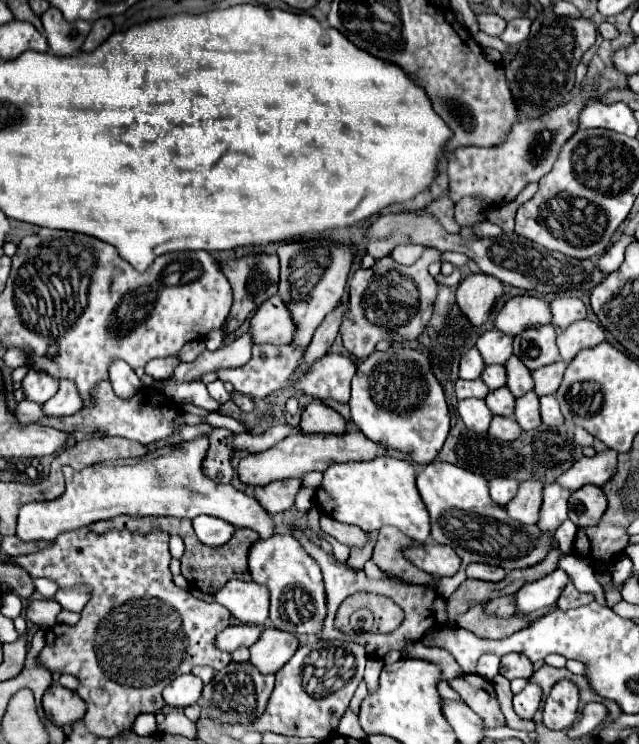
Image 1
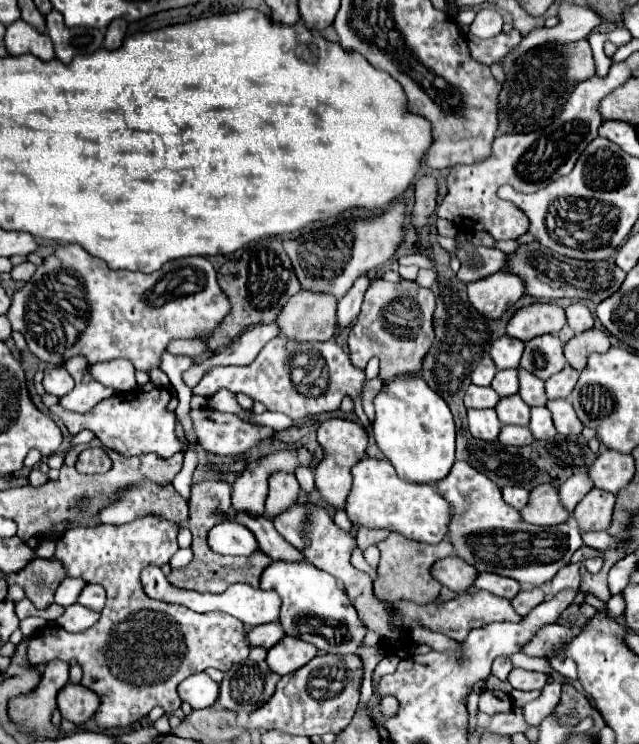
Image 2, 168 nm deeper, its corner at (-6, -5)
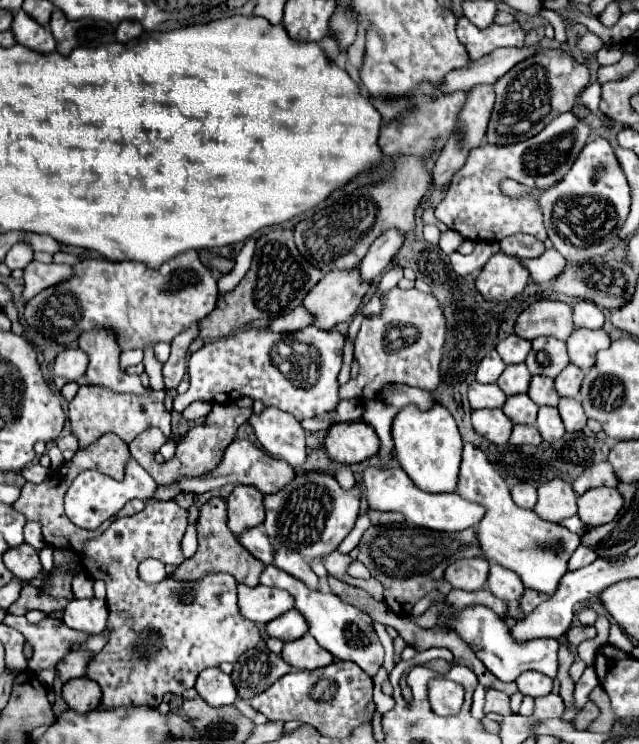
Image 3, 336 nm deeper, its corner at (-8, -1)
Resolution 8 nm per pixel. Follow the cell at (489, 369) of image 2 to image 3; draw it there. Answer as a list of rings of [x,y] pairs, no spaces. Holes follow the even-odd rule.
[[[490,351],[482,359],[482,363],[478,365],[476,381],[480,381],[480,383],[496,383],[504,369],[506,369],[506,363],[500,359],[500,355],[496,351]]]

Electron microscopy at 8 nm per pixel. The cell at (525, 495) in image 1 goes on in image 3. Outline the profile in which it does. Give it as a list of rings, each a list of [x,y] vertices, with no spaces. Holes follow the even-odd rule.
[[[552,479],[538,487],[538,503],[534,511],[544,521],[562,521],[578,513],[576,499],[578,497],[570,483],[562,479]]]

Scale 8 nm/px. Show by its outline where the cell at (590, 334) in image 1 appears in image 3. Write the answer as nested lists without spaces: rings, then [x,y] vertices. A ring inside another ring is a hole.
[[[574,329],[574,333],[568,339],[568,355],[570,361],[588,371],[596,363],[596,353],[610,347],[610,337],[604,329],[592,331],[592,329]]]

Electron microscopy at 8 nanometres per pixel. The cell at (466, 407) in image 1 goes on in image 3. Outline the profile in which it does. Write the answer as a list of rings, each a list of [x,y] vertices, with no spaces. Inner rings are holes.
[[[478,409],[472,411],[474,429],[488,441],[496,445],[504,445],[510,439],[514,423],[506,419],[502,409]]]

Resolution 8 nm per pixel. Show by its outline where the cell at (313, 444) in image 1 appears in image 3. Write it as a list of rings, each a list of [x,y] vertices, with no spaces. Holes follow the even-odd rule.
[[[238,485],[228,497],[228,529],[234,535],[242,535],[246,529],[264,523],[262,493],[254,487]]]

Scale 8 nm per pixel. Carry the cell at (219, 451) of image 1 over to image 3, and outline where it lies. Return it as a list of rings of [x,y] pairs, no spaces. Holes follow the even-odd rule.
[[[214,497],[210,503],[206,503],[202,509],[200,509],[200,517],[198,517],[198,551],[194,557],[186,559],[178,571],[174,573],[176,579],[182,579],[182,581],[194,581],[194,579],[200,579],[200,575],[206,575],[206,573],[216,573],[216,571],[224,571],[224,573],[230,573],[236,577],[238,583],[244,583],[248,587],[256,587],[258,585],[258,579],[260,579],[260,573],[264,571],[264,563],[260,563],[256,557],[248,555],[248,551],[238,543],[238,539],[228,531],[228,525],[226,525],[226,503],[220,499],[220,497]]]

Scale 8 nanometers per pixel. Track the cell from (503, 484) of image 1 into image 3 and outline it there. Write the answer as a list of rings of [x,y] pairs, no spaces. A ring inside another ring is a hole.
[[[518,483],[512,487],[512,499],[518,507],[524,509],[534,509],[536,505],[536,489],[528,483]]]

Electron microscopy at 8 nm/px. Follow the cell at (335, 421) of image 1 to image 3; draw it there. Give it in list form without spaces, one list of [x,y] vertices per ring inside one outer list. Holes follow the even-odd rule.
[[[364,421],[336,423],[326,437],[328,457],[340,465],[360,463],[380,451],[380,439],[376,431]]]

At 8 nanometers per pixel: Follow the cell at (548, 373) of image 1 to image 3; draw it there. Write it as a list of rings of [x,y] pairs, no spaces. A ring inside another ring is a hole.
[[[568,365],[556,379],[556,391],[560,397],[576,397],[580,393],[580,385],[584,381],[584,371],[576,365]]]

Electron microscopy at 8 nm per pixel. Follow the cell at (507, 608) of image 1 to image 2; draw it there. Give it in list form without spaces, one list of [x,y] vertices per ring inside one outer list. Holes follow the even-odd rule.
[[[536,587],[536,589],[530,589],[530,591],[520,591],[510,603],[512,603],[512,607],[518,615],[526,617],[542,601],[544,601],[544,591],[540,587]]]

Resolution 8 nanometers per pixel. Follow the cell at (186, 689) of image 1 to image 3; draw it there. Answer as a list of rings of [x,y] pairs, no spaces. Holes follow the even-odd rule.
[[[220,667],[204,669],[196,681],[196,691],[212,707],[232,705],[238,697],[232,677],[226,675],[224,671],[220,671]]]

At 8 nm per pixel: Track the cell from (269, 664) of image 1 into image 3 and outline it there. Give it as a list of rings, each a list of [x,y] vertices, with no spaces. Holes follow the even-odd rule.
[[[308,633],[296,641],[288,641],[284,645],[282,659],[294,669],[318,669],[334,661],[334,657],[326,649],[322,649]]]

